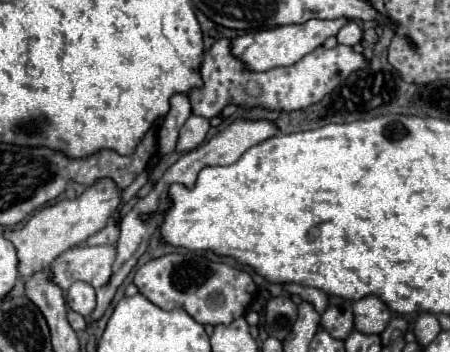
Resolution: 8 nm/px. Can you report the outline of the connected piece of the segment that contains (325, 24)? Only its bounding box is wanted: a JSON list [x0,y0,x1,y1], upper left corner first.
[231,18,347,72]

